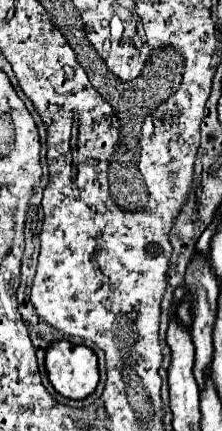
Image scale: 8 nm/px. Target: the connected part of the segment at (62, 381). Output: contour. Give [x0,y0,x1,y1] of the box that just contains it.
[45,341,99,399]

